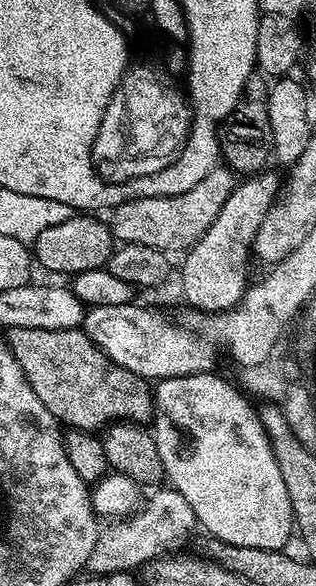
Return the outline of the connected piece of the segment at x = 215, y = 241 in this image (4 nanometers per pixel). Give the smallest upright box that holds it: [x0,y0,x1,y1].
[182,169,281,314]

